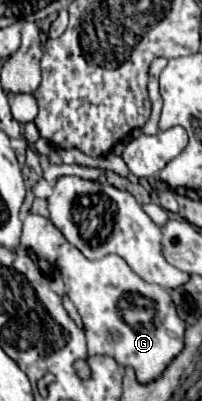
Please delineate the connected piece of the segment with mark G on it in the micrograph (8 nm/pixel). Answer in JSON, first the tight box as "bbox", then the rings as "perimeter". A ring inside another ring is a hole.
{"bbox":[18,212,186,382],"perimeter":[[[28,212],[24,218],[24,230],[22,230],[22,240],[18,250],[28,254],[34,262],[38,258],[44,258],[52,268],[56,268],[56,272],[62,274],[66,296],[74,302],[86,326],[86,340],[88,340],[90,354],[108,354],[120,366],[132,366],[140,382],[152,382],[170,364],[170,358],[174,358],[174,354],[182,350],[182,334],[186,324],[178,318],[168,290],[158,284],[144,282],[140,276],[136,276],[130,270],[130,266],[120,256],[108,254],[100,260],[88,260],[76,246],[70,246],[70,242],[66,242],[62,232],[48,218],[32,212]]]}

